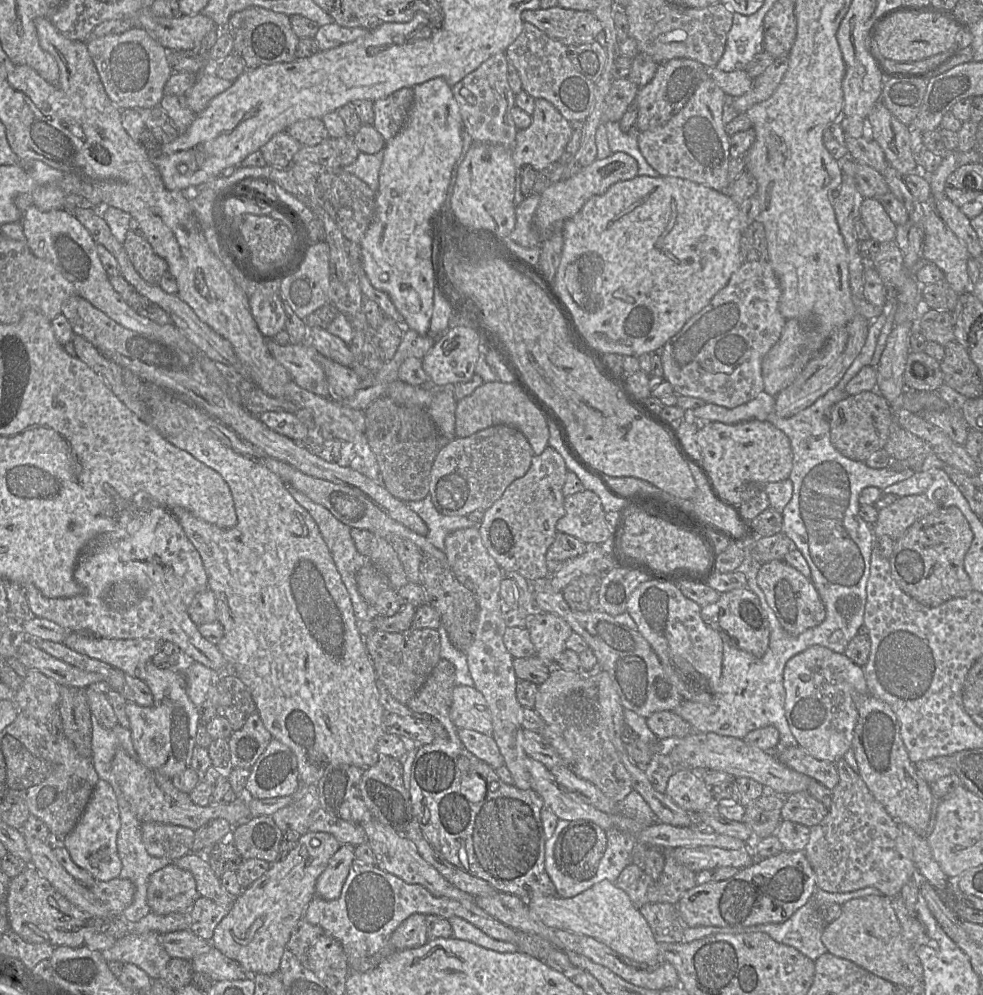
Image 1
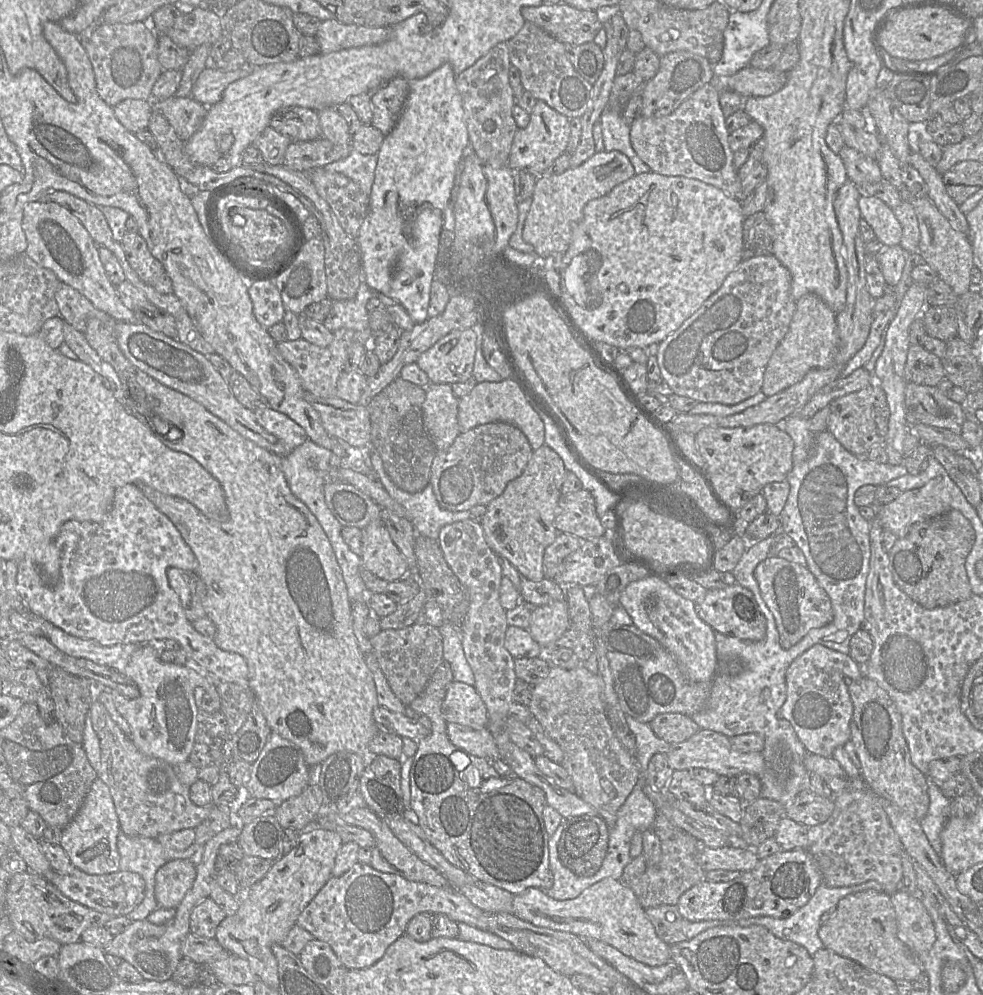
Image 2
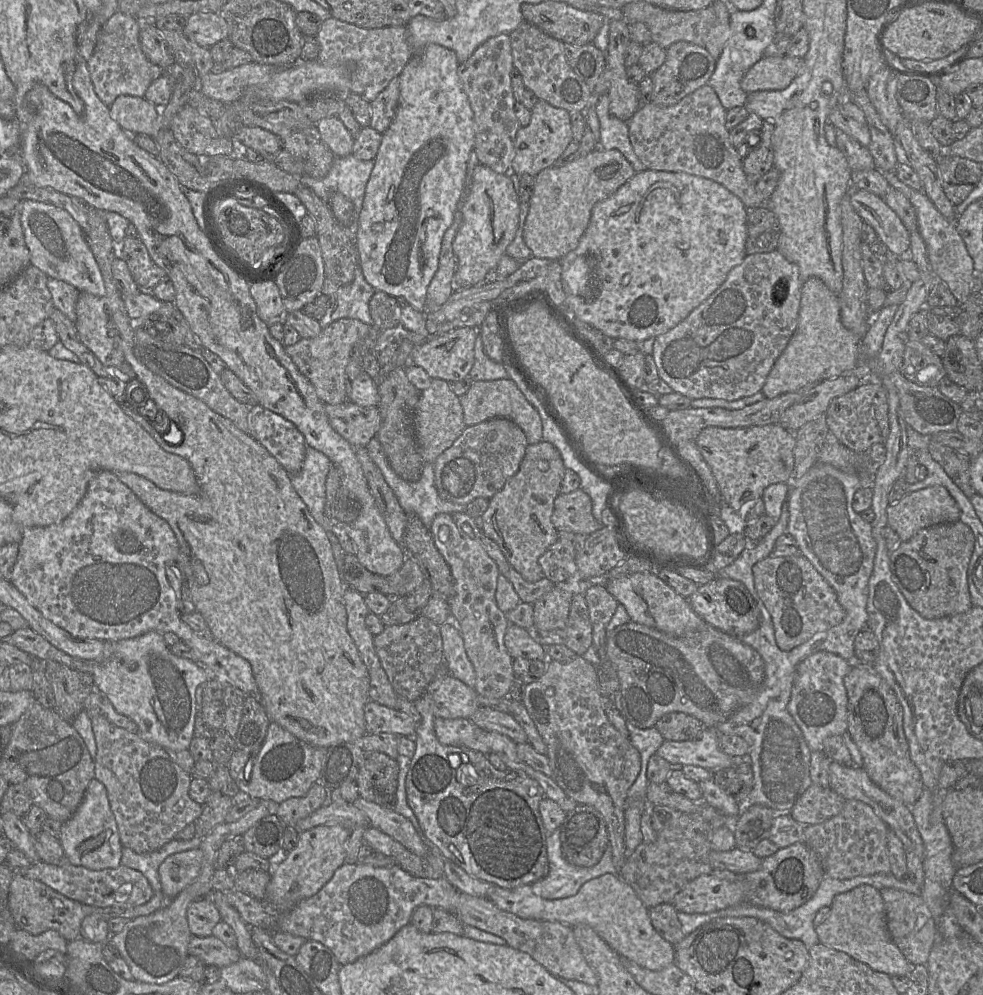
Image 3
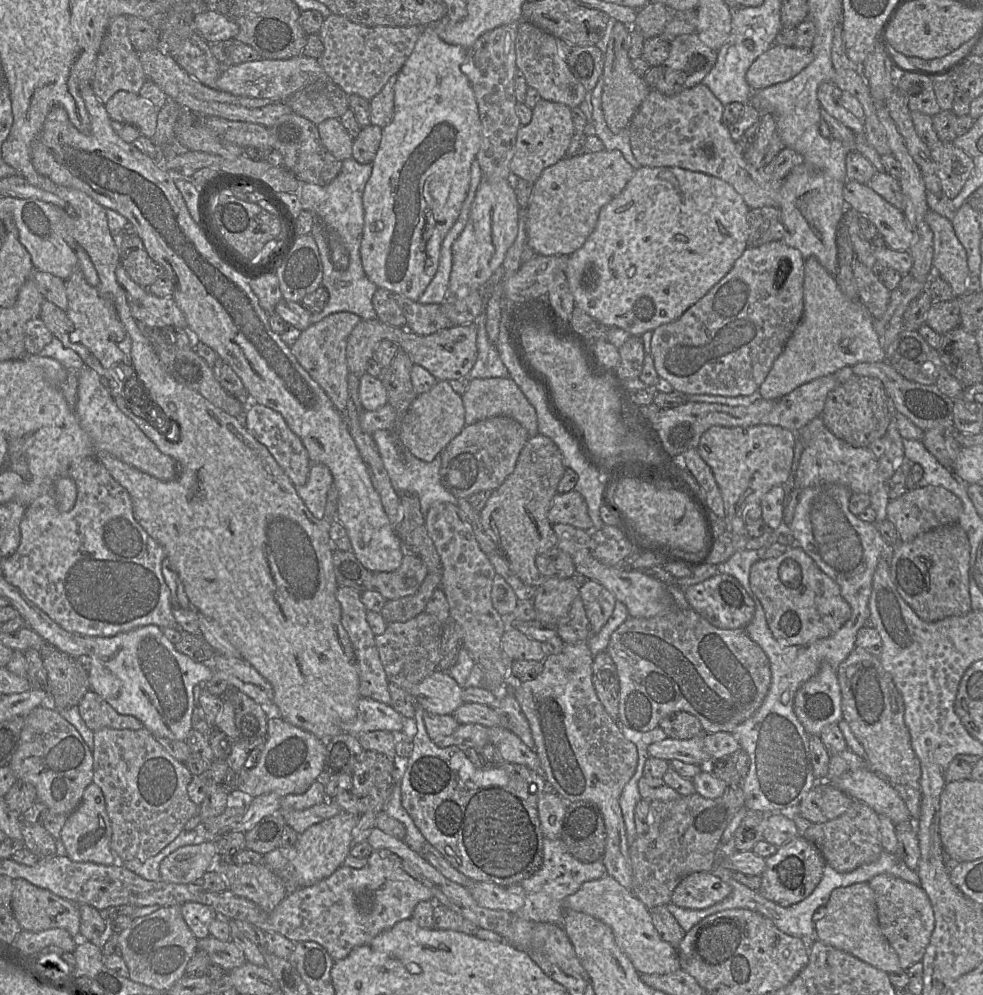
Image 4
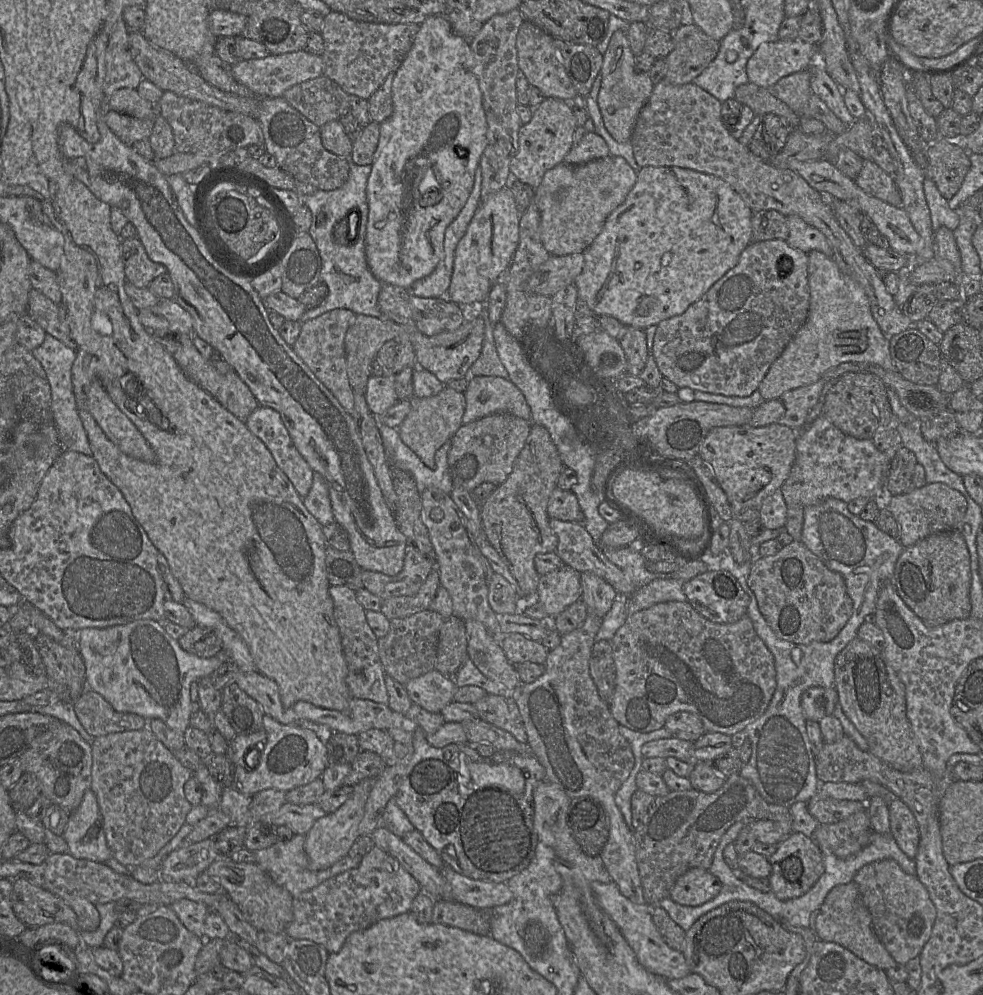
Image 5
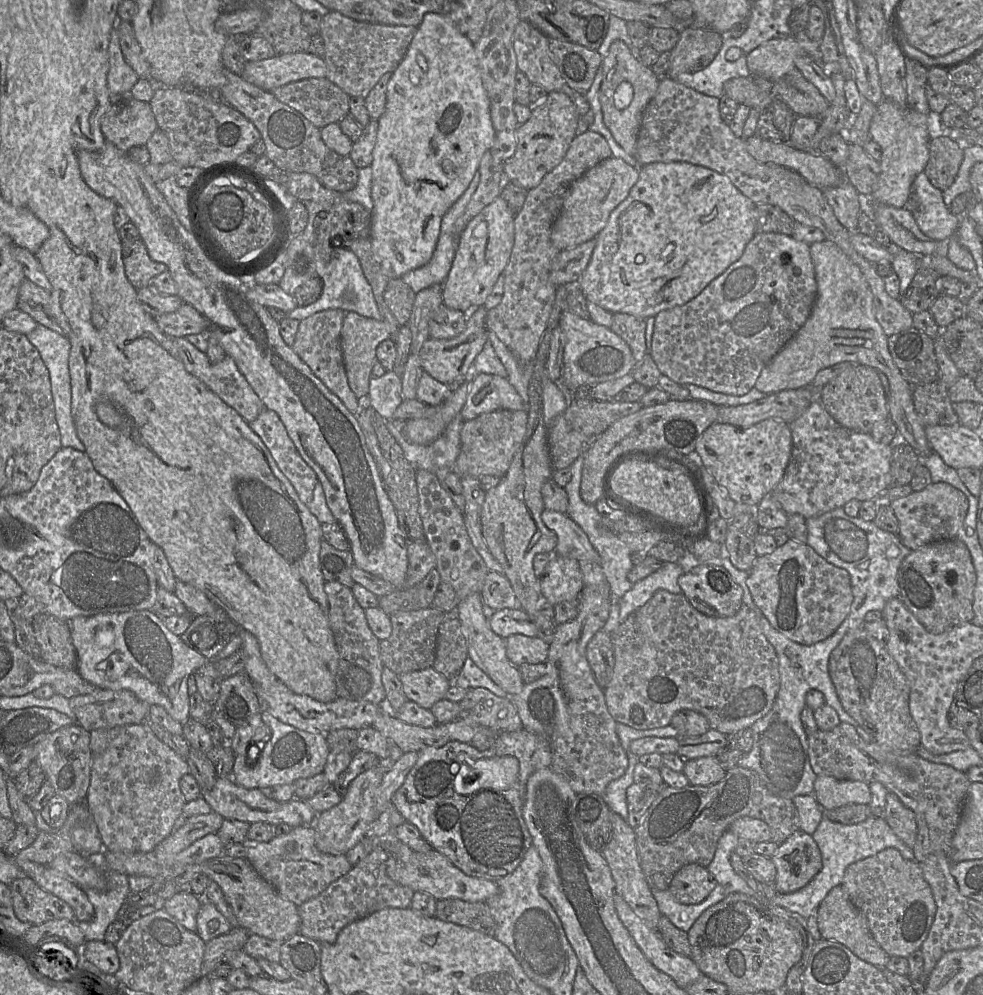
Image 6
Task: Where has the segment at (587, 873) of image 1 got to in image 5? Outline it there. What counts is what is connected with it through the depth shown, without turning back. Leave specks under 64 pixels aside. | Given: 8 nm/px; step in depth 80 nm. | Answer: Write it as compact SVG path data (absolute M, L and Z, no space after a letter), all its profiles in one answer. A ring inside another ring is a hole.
M592 796L571 799L567 822L572 835L588 856L600 856L609 836L609 825L601 802Z

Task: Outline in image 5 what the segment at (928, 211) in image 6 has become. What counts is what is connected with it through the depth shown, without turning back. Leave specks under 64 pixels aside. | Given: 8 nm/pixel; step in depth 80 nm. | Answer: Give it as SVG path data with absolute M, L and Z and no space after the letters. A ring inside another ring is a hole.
M925 178L923 189L930 211L933 231L942 226L954 231L960 222L958 212L949 207L948 200L941 195L931 178Z

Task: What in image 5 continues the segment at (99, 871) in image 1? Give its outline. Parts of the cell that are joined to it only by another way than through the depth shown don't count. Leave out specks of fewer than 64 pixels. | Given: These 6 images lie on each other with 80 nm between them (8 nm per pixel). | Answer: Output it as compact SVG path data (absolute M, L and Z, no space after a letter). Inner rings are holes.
M91 789L85 792L80 805L70 812L61 836L68 845L68 853L75 858L100 863L112 858L97 798Z

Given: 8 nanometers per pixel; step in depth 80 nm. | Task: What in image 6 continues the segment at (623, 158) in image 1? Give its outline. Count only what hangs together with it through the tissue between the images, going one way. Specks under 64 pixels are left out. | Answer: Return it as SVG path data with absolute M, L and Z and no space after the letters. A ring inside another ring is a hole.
M610 157L599 162L568 188L561 210L553 224L551 241L560 251L595 238L606 226L612 211L628 196L639 179L639 170L622 158Z

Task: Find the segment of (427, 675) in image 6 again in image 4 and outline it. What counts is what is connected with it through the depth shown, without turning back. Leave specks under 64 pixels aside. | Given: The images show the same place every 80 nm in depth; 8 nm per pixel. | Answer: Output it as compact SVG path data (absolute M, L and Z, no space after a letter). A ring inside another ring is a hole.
M436 670L414 687L411 695L429 713L453 715L464 703L462 692L463 688L452 676Z

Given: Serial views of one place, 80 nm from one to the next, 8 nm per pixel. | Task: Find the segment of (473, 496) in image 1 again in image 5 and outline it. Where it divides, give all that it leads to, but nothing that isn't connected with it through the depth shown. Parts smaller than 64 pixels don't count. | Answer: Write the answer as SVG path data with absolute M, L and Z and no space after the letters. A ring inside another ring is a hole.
M494 413L473 422L462 424L451 438L447 456L453 487L469 492L484 482L502 484L513 470L513 465L524 447L532 426L531 420L509 413Z

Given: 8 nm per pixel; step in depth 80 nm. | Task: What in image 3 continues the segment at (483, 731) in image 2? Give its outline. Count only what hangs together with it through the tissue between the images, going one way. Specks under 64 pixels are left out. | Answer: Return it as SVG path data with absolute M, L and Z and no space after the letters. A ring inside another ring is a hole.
M436 717L434 730L441 744L466 747L466 743L473 742L476 731L483 729L476 726L470 719Z

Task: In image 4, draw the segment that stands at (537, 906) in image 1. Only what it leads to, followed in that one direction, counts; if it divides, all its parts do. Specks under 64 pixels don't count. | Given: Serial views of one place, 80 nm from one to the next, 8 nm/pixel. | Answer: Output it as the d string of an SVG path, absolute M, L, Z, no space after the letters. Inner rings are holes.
M605 875L584 882L576 893L564 899L563 909L588 914L608 925L613 931L616 944L640 974L665 975L680 969L677 948L660 938L649 909L632 890L620 885L613 877ZM472 881L467 889L478 905L488 909L516 913L525 901L520 884L501 886L493 882Z

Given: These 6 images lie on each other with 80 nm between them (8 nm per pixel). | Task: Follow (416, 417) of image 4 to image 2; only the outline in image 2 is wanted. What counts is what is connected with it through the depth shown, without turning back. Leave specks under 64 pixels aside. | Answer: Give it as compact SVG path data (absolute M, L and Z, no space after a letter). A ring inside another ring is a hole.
M430 383L426 388L422 406L424 427L436 451L448 449L460 434L458 424L458 398L450 384Z

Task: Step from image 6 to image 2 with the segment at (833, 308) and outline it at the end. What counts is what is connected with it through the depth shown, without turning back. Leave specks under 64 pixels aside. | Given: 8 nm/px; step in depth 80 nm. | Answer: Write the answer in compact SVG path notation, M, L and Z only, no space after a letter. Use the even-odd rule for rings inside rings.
M814 293L804 294L796 301L789 330L771 355L764 372L761 391L767 397L799 382L813 368L828 368L834 364L839 348L836 314Z

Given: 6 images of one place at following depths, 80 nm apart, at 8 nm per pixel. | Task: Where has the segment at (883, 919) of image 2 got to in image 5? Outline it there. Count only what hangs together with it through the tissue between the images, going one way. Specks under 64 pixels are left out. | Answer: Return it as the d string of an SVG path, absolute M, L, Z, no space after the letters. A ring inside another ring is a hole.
M853 881L835 886L829 891L816 914L814 933L819 940L837 943L876 968L885 971L896 964L876 936L871 915L862 901L857 884Z

